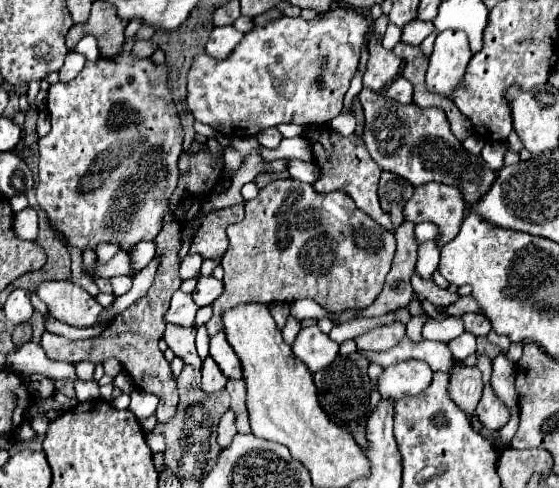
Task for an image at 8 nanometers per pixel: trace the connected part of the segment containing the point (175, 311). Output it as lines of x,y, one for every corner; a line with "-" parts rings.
180,289
174,293
170,309
166,311
166,323
174,323
180,327
194,327
194,319
198,313
198,305
192,301
192,295
182,293

